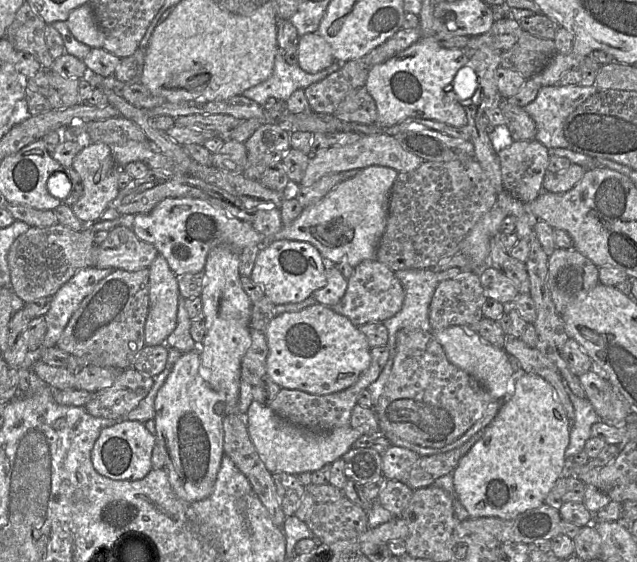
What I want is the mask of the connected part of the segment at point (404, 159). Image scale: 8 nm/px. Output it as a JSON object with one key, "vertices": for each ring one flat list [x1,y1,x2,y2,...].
{"vertices":[[385,133,363,135,355,143,343,146,329,146,316,154,311,154,305,174,299,185,309,186,327,174,352,169,361,170,372,165,390,167,398,173,410,172,417,169,424,161,417,155,405,150,394,136]]}

